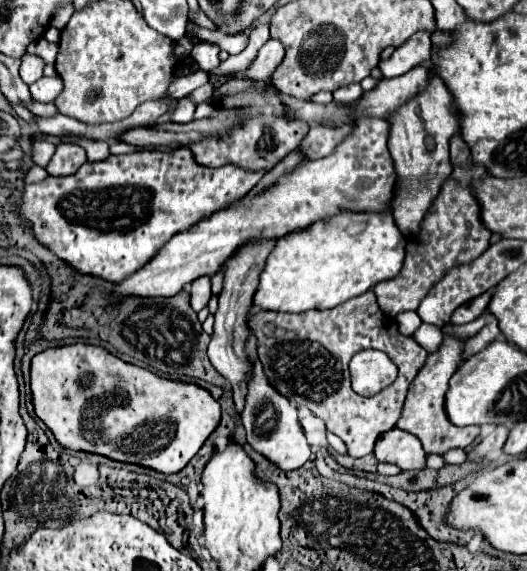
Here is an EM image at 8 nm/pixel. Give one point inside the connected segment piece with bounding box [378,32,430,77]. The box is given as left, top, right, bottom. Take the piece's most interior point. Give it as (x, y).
(416, 50)

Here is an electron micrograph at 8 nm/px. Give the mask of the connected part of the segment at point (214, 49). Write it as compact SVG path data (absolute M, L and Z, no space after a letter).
M198 42L192 48L192 56L204 72L210 72L220 64L218 52L220 52L220 48L216 44L210 44L210 42Z

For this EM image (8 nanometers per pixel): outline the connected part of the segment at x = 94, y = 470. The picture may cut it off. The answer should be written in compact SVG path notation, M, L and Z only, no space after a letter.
M78 464L74 470L74 478L72 478L78 486L92 486L98 482L98 466L94 464Z

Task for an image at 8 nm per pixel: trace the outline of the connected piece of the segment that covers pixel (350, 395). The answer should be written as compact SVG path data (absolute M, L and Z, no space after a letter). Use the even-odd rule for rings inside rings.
M372 290L330 310L308 310L304 314L258 310L250 318L250 328L256 336L258 358L268 382L274 382L274 388L296 408L306 406L324 420L326 428L346 444L352 458L370 454L376 440L394 428L408 386L428 358L428 352L412 336L402 336L396 320L378 308ZM362 348L382 350L398 366L396 382L373 397L361 396L350 388L348 362Z

